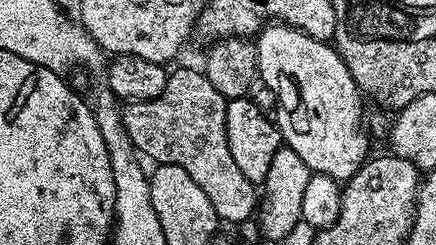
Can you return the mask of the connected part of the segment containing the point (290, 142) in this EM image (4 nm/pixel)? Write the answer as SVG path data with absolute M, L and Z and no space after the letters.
M283 24L265 25L263 29L255 35L254 45L256 48L256 69L258 71L259 81L261 83L264 81L268 86L276 86L276 114L274 113L274 121L277 130L280 131L281 139L302 158L303 163L309 166L313 175L324 175L335 180L347 180L354 177L358 172L358 168L364 165L370 157L366 134L362 130L362 110L358 106L358 96L360 97L362 91L360 87L357 86L355 80L350 76L350 72L346 68L342 56L337 52L335 45L329 44L328 42L320 42L317 38L310 37L309 34L304 34L292 26Z

